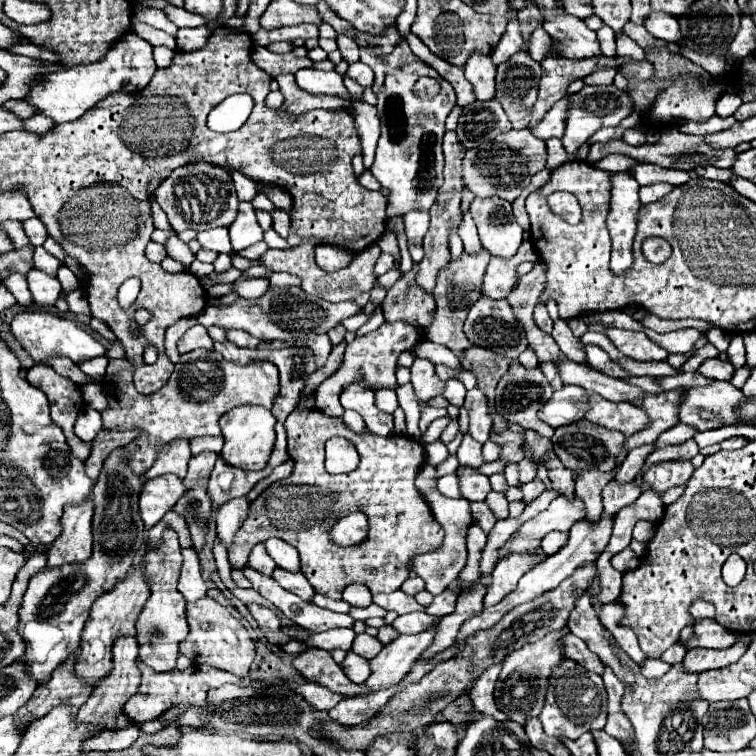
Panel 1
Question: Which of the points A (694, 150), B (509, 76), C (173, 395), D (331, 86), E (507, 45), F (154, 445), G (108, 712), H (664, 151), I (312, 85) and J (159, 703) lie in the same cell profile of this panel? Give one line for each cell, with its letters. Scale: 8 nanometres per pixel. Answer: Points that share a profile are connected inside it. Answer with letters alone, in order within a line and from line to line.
A H
B
C F
D I
E
G
J

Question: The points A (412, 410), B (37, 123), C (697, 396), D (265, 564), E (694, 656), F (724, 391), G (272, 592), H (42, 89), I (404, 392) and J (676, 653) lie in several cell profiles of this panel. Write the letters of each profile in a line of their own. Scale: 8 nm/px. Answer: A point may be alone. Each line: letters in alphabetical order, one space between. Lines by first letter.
A I
B
C F
D
E
G
H
J

